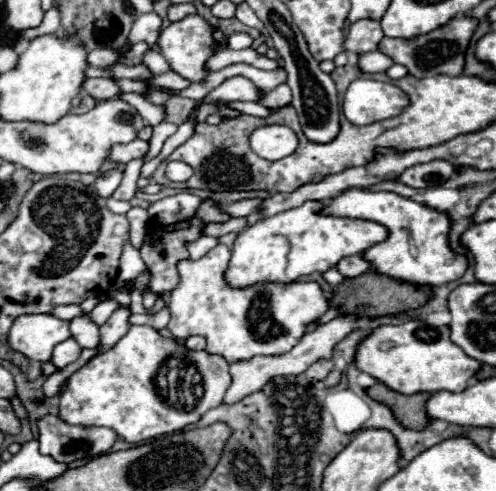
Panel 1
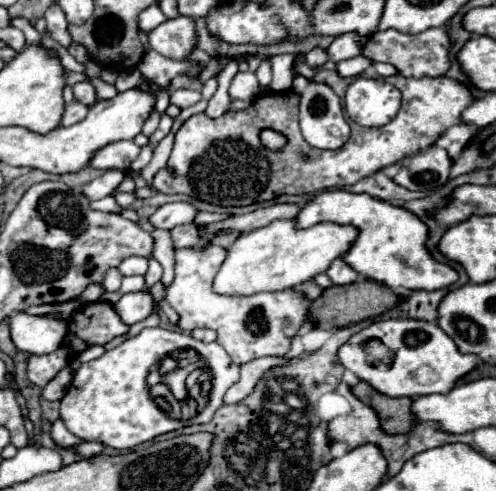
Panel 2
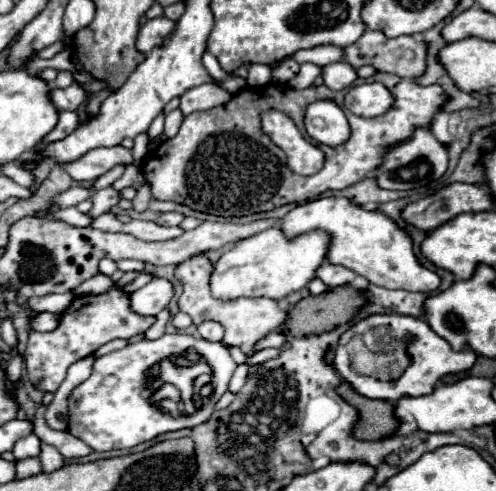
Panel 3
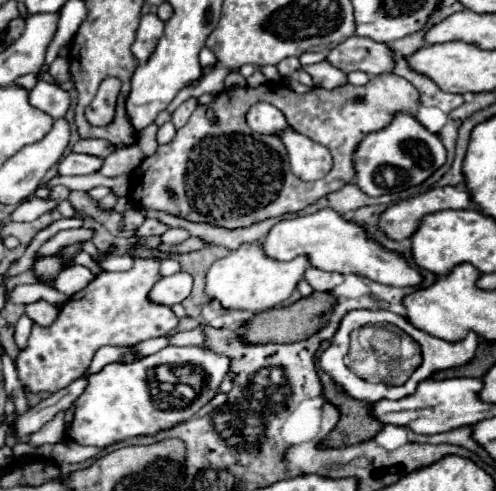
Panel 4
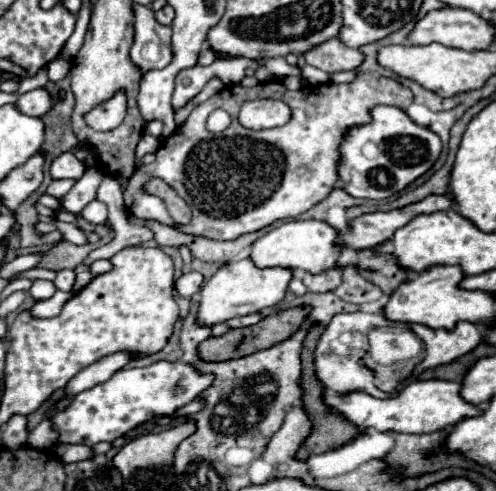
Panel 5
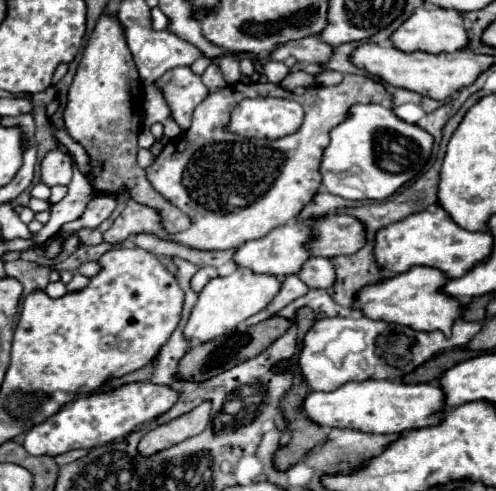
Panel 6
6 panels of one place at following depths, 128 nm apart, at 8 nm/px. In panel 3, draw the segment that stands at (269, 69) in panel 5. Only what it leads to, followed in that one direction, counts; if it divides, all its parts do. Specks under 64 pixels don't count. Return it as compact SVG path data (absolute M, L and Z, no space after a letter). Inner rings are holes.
M336 62L336 64L328 64L322 68L322 78L328 88L342 90L350 86L352 82L356 82L358 74L356 74L356 68L350 66L348 62Z

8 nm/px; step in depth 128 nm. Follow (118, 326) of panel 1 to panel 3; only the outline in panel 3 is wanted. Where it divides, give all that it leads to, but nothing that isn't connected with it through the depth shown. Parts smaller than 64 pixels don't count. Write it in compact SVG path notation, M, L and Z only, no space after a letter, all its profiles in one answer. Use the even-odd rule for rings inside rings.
M158 278L130 294L130 308L140 316L156 316L168 306L172 294L172 284L164 278Z

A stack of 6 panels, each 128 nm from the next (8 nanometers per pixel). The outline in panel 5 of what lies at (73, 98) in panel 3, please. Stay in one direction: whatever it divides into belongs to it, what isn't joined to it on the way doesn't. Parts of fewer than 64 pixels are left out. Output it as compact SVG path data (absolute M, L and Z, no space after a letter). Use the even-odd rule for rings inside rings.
M36 88L36 90L22 94L16 100L16 106L20 108L20 112L24 112L28 116L44 116L46 112L52 110L54 102L52 102L52 96L48 94L46 88Z

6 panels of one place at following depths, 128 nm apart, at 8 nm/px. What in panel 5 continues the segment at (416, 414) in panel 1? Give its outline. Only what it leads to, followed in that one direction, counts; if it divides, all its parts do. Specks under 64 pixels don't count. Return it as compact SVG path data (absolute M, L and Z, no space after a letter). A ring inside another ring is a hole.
M314 326L306 340L304 340L304 350L302 350L302 388L304 388L304 408L306 412L310 414L312 418L312 432L310 436L304 440L304 444L300 446L300 450L296 452L296 458L300 460L306 460L314 454L322 454L322 452L328 452L328 450L334 450L334 448L340 448L352 440L356 440L358 436L362 436L362 432L352 424L348 422L344 416L336 414L326 402L324 402L324 386L320 384L320 380L316 378L316 366L314 366L314 348L316 348L316 342L318 338L322 336L324 328L322 326Z

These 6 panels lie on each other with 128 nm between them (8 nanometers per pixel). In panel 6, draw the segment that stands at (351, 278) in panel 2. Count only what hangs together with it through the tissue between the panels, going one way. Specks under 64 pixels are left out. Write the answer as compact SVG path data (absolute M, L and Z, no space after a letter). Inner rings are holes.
M312 256L304 268L300 270L300 280L308 288L322 288L328 290L332 284L336 284L336 268L332 260L322 258L322 256Z

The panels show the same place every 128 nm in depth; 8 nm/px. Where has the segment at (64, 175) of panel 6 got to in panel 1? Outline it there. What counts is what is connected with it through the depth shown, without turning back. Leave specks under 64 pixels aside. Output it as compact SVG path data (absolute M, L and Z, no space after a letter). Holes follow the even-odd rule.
M136 138L128 144L118 144L116 148L112 148L110 152L110 160L114 162L130 162L130 160L136 160L136 158L142 158L144 154L148 152L148 142Z

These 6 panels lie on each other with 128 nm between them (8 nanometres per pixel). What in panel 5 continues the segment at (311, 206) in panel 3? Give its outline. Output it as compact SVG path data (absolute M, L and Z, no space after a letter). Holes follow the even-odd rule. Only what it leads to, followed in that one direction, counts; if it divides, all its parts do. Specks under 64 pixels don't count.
M290 220L282 226L266 232L262 238L254 242L250 258L258 268L282 266L294 270L306 270L312 274L320 274L332 268L340 268L342 246L336 242L338 230L324 220Z

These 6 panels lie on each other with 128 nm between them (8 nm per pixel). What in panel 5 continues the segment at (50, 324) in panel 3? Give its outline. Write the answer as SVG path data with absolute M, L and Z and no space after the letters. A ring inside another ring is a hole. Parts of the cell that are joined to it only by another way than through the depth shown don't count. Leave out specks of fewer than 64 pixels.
M34 280L32 288L30 288L30 296L32 296L36 302L52 298L54 292L56 292L56 288L54 288L54 284L48 282L48 280Z

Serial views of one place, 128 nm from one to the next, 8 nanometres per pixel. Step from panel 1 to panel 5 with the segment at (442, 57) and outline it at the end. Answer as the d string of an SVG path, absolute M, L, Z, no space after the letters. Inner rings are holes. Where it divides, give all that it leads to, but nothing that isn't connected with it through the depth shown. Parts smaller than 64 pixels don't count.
M340 38L328 40L328 44L320 44L304 54L310 66L316 66L328 74L342 70L356 70L364 62L364 54L358 48L346 46Z

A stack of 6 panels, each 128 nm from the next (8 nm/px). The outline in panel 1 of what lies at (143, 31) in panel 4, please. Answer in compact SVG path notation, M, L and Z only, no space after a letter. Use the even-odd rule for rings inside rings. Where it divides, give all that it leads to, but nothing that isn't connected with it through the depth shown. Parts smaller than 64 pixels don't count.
M192 14L192 16L186 16L184 20L172 22L168 28L164 28L158 36L158 44L162 48L162 56L166 58L166 62L170 64L170 68L174 72L178 72L182 78L186 78L192 84L202 84L210 74L210 70L206 66L208 58L212 54L228 48L228 38L224 38L222 42L216 42L212 24L198 14Z

